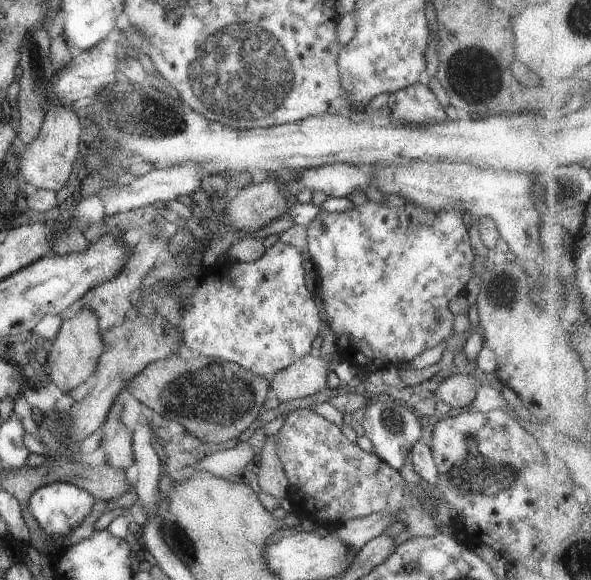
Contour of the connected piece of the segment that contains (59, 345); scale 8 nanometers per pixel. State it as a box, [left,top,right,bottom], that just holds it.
[46,307,103,394]

